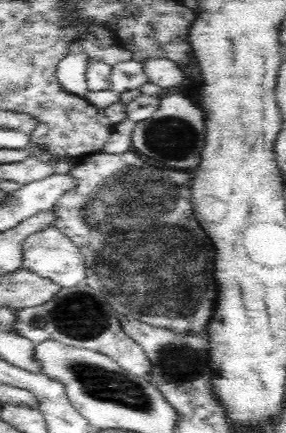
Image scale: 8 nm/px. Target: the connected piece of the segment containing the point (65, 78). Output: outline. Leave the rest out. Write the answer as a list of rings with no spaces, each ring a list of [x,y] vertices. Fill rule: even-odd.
[[[78,49],[69,52],[56,67],[56,78],[65,91],[83,96],[88,87],[85,79],[85,64],[87,55]]]

